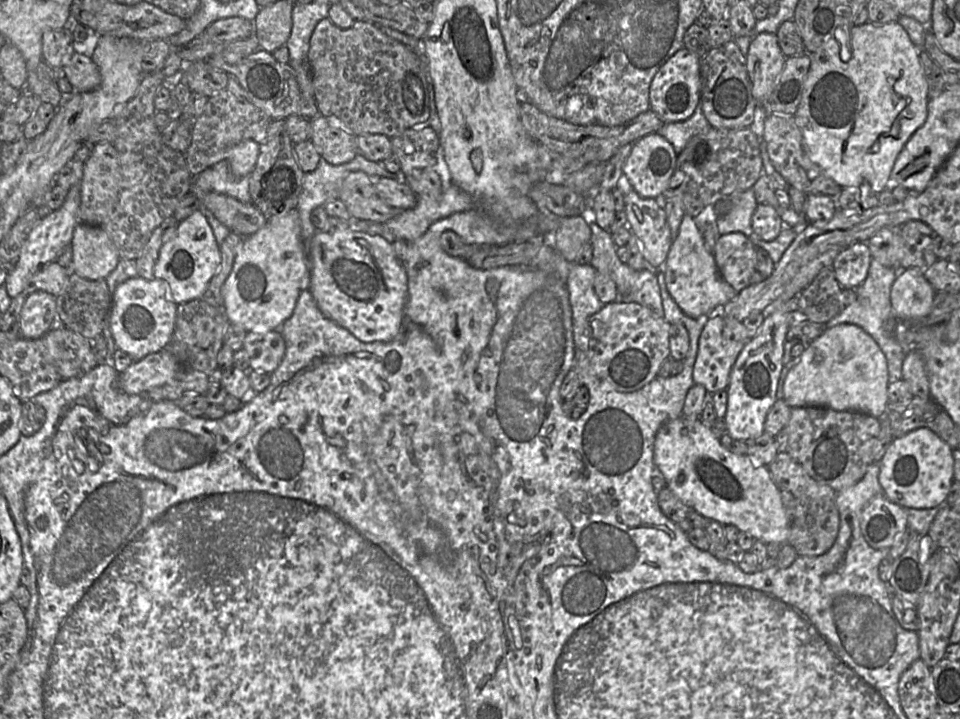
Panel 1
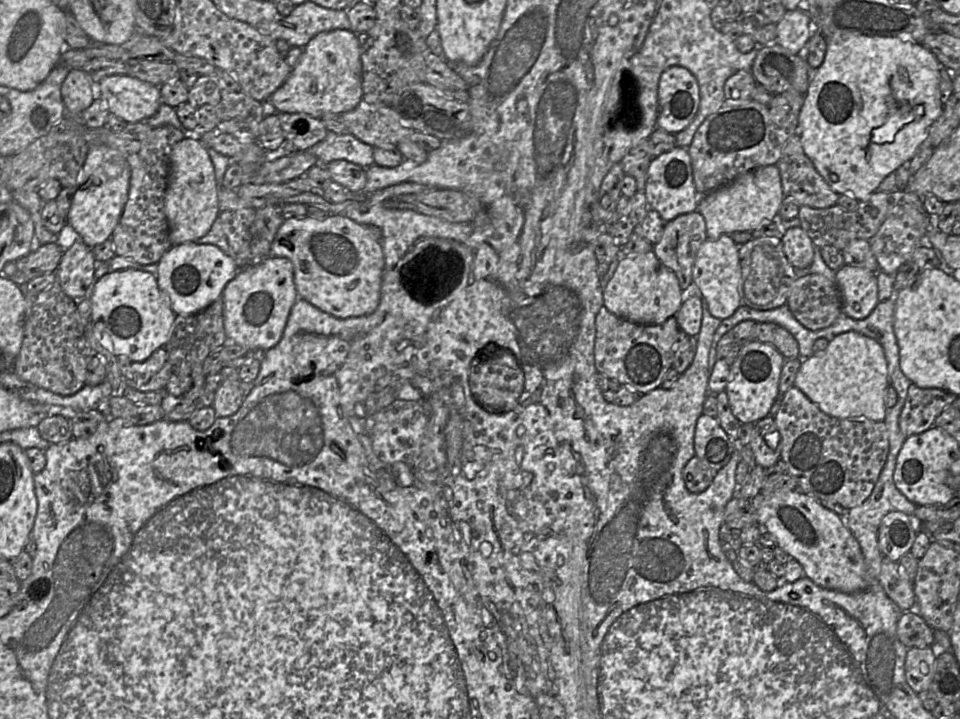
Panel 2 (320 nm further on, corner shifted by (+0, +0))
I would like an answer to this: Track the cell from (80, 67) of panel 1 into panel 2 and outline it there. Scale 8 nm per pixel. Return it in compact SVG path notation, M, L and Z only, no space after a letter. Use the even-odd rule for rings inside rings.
M112 75L97 83L97 94L106 101L110 114L127 123L154 116L161 102L160 88L128 75Z

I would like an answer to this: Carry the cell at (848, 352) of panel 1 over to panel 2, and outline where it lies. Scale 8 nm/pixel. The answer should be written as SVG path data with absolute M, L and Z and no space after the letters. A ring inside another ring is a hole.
M849 331L836 336L833 340L829 341L827 348L823 351L816 352L814 355L809 358L803 359L801 366L796 375L794 381L794 387L798 388L803 392L803 394L817 407L827 415L836 417L836 418L862 418L870 419L872 421L884 421L887 414L887 407L885 405L886 389L889 386L889 375L888 375L888 364L885 356L884 349L882 345L875 339L863 335L856 331Z

